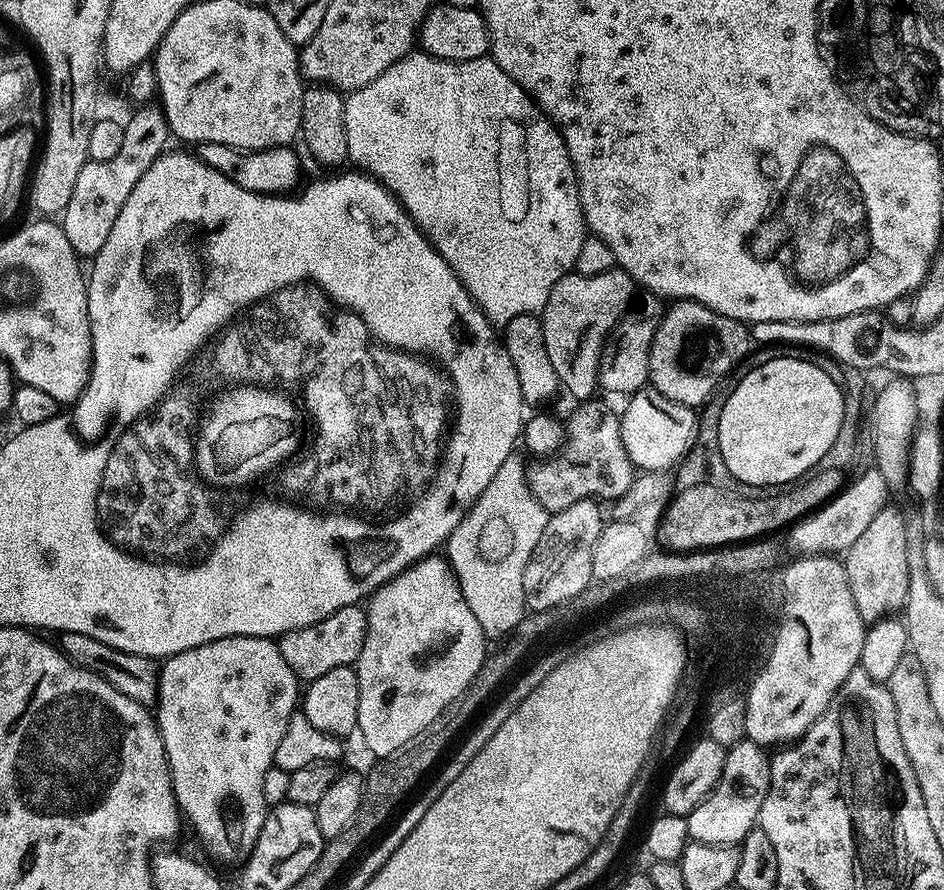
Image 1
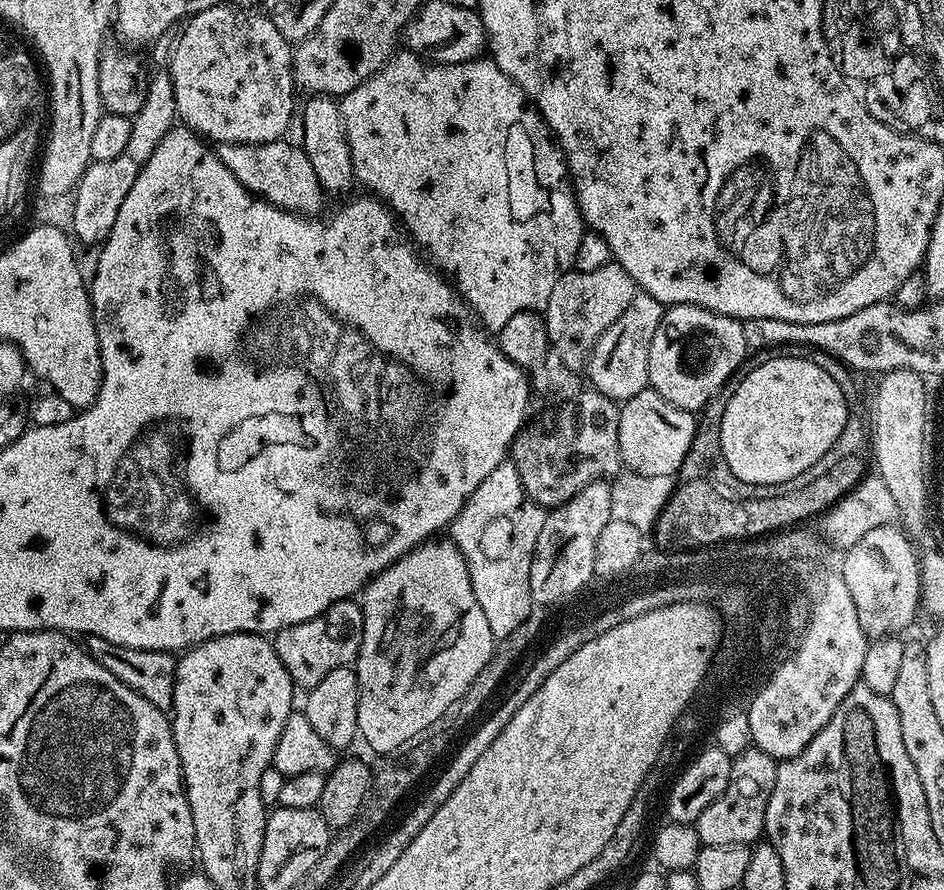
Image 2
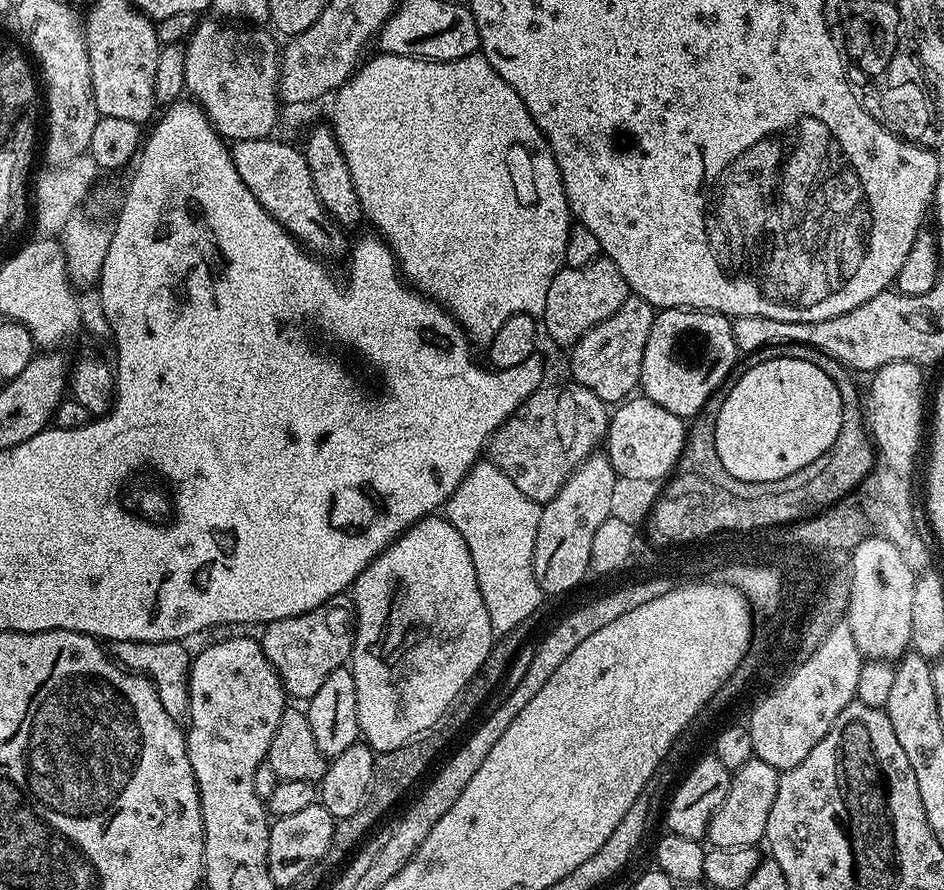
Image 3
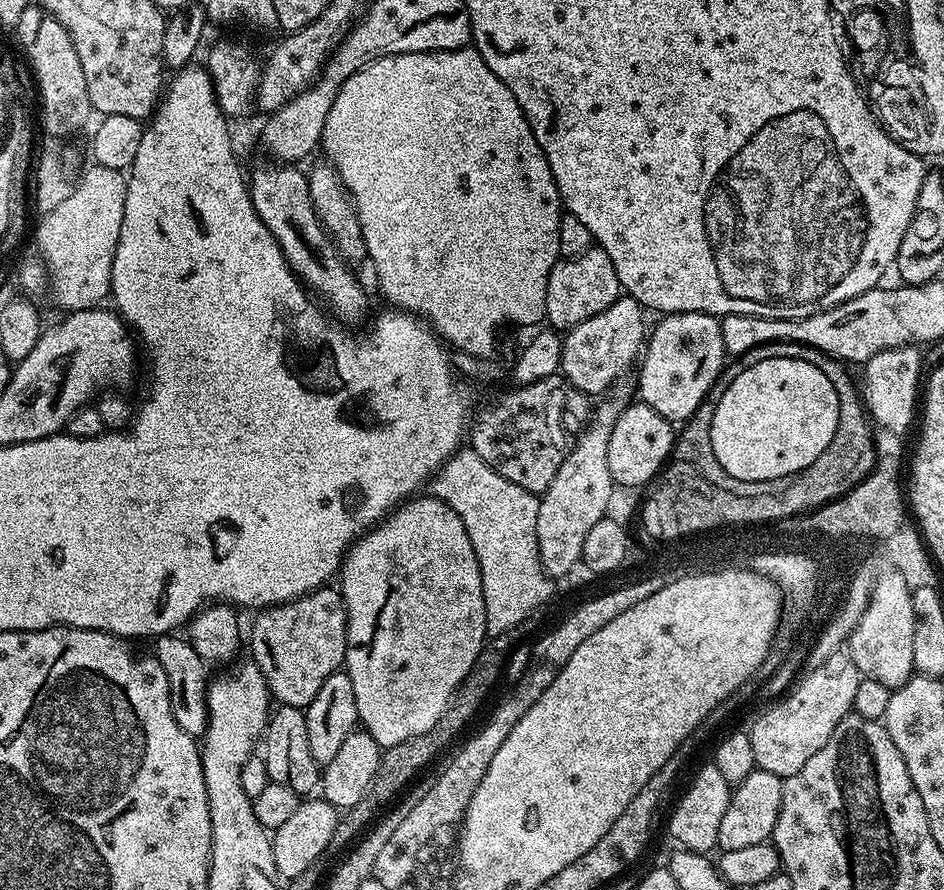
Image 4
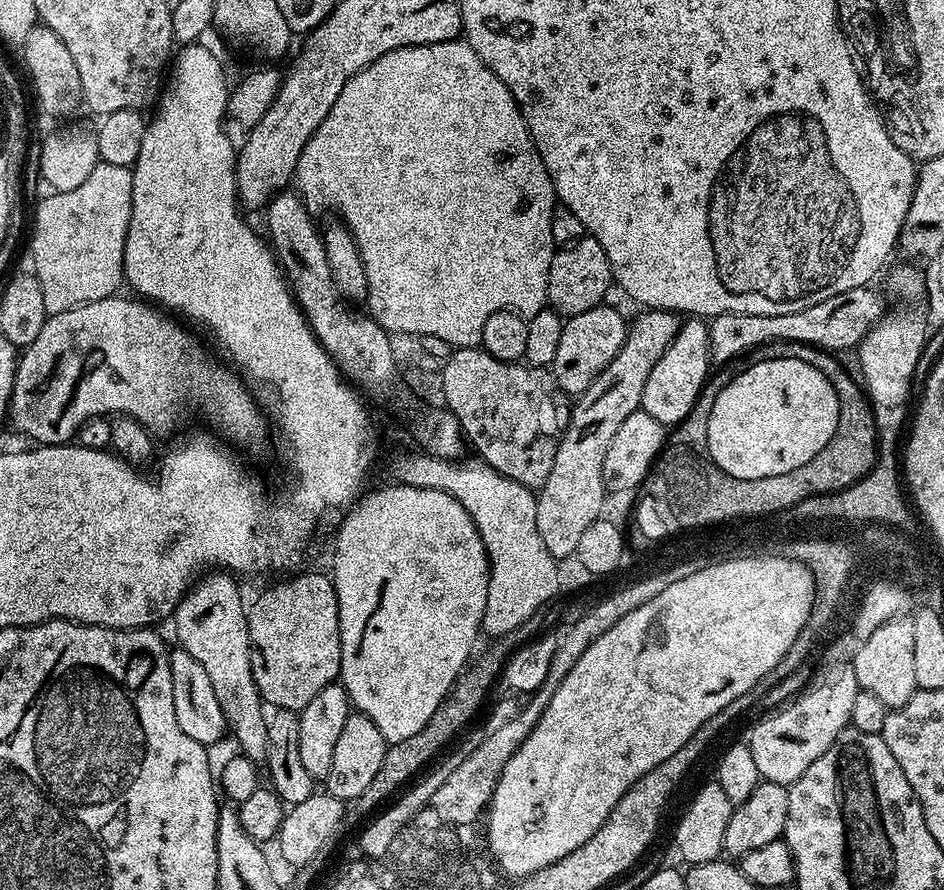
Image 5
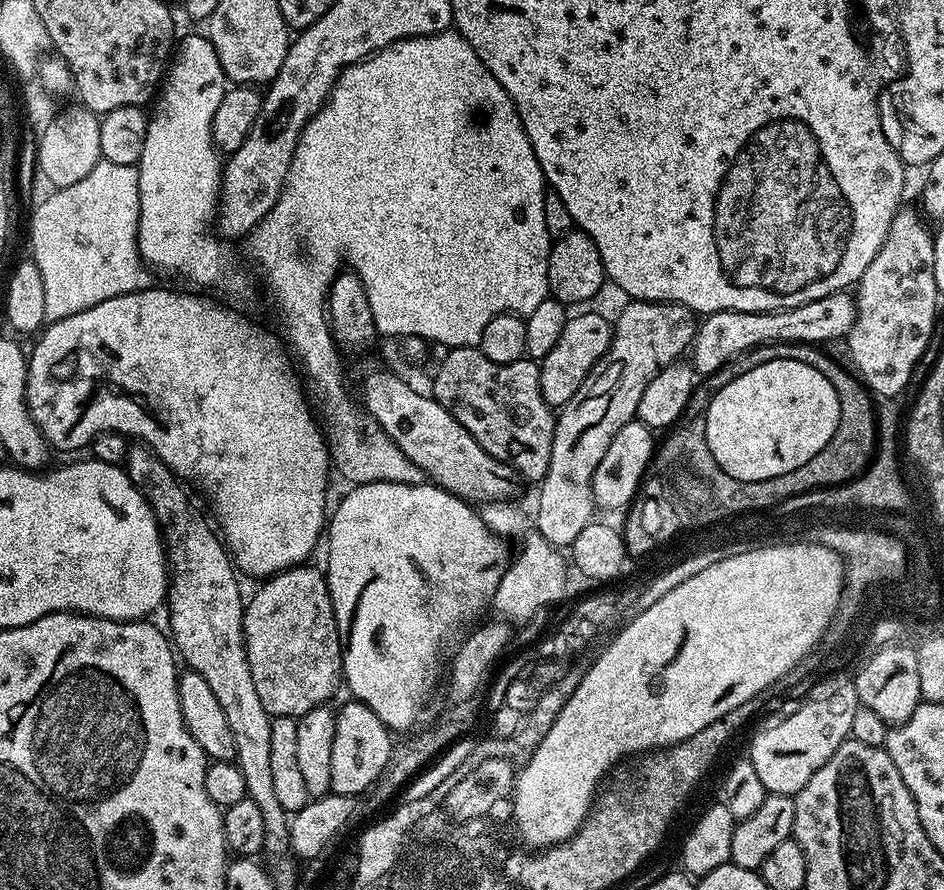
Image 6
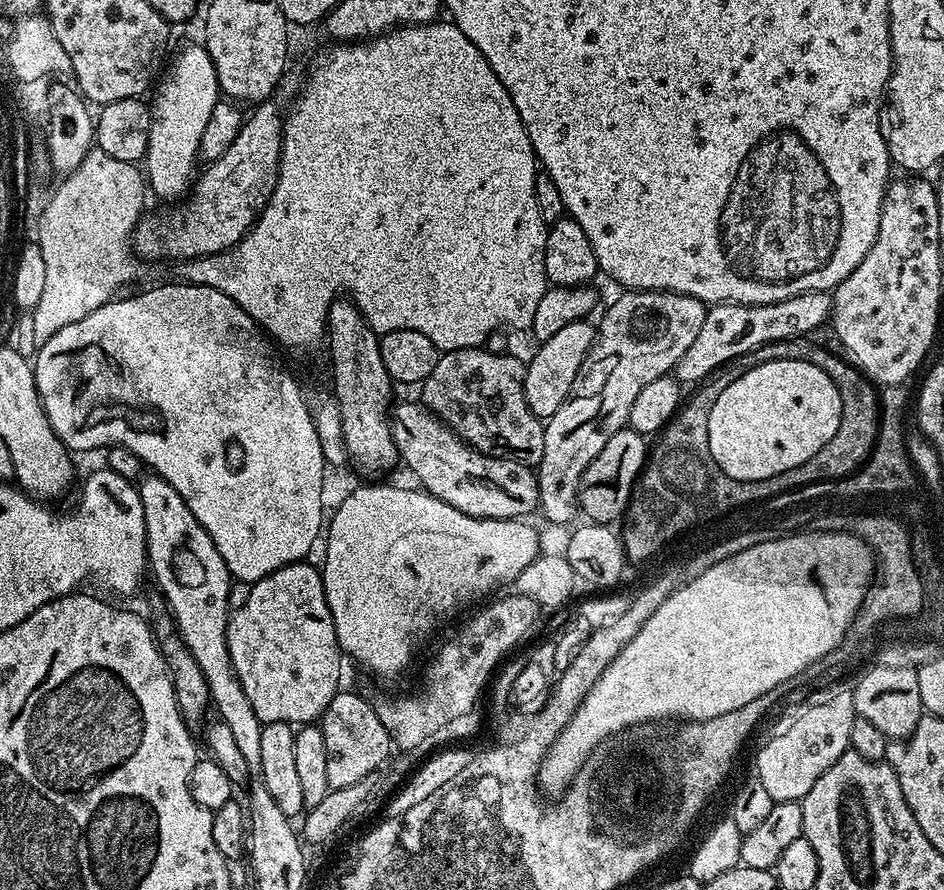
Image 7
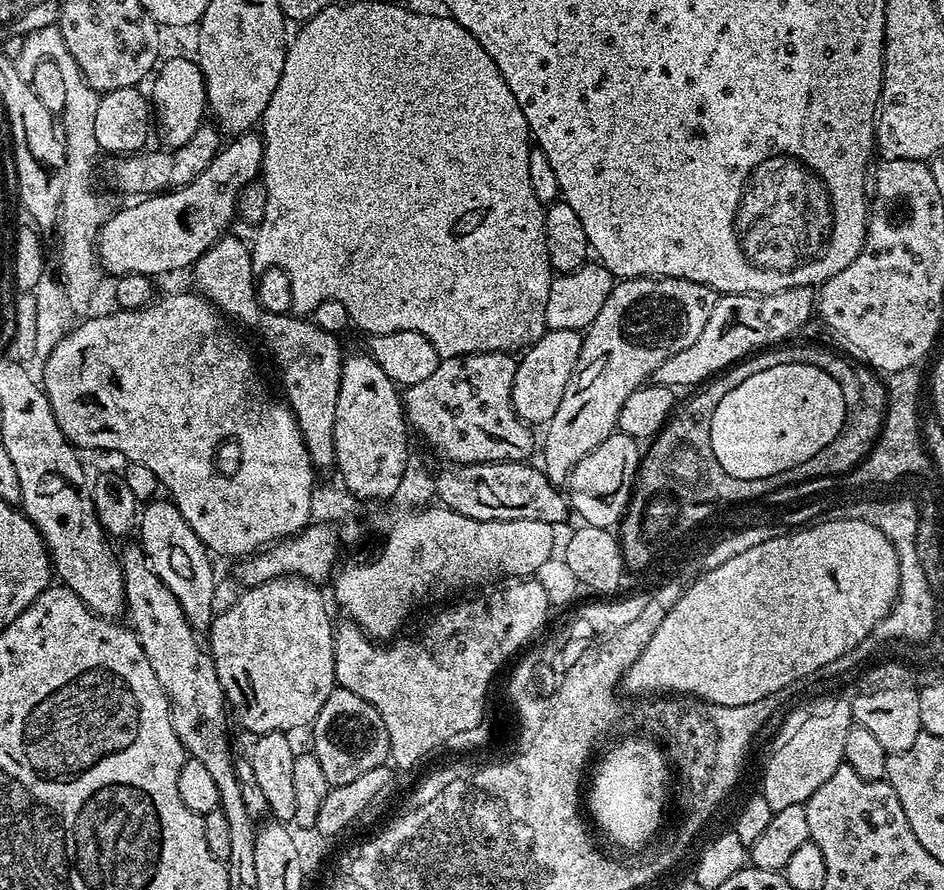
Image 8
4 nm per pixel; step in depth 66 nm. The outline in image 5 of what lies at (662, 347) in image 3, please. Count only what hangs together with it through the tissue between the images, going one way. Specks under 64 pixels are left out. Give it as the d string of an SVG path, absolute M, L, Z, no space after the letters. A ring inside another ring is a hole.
M700 318L685 319L662 358L654 362L654 370L650 370L650 378L646 378L646 386L642 390L640 408L659 424L681 425L695 406L700 391L710 377L708 367L712 368L713 364L708 324Z

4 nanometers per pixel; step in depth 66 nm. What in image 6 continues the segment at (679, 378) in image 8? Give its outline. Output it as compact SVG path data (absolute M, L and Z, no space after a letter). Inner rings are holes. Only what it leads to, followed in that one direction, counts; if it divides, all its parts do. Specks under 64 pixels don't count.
M847 291L806 302L781 312L709 312L699 321L690 349L690 363L701 377L708 377L724 364L762 344L804 343L823 345L823 340L847 337L856 321L856 301Z

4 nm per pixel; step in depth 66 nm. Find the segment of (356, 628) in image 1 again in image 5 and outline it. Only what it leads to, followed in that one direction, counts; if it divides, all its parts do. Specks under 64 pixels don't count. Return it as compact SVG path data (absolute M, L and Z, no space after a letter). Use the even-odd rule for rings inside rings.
M303 572L289 575L284 578L289 578L289 580L284 580L281 584L266 589L253 604L251 601L250 607L247 609L248 629L250 630L250 642L252 643L252 673L254 674L254 682L260 691L260 698L265 705L271 706L273 709L285 708L294 713L299 713L301 708L305 708L310 702L310 698L314 698L326 685L333 683L340 674L339 608L338 598L335 596L335 586L332 584L331 575L324 573L323 576L320 572Z

